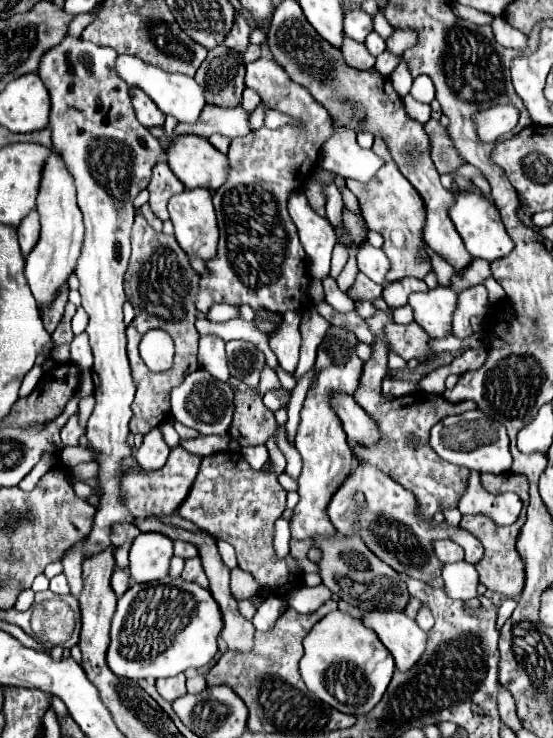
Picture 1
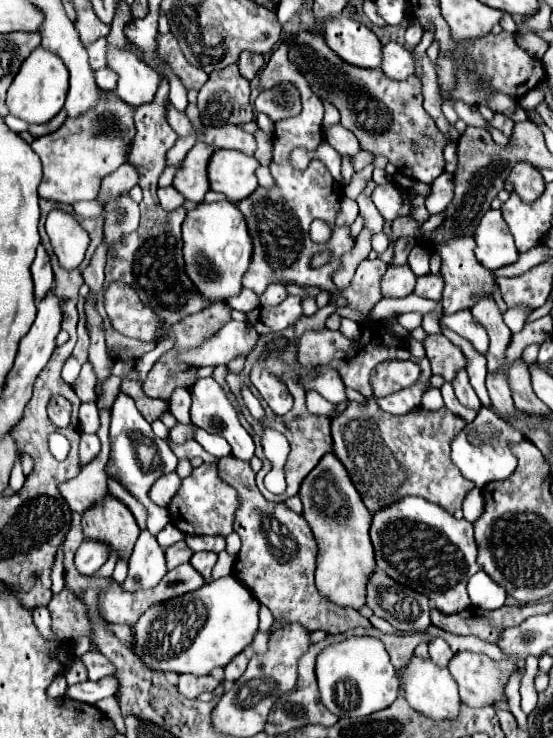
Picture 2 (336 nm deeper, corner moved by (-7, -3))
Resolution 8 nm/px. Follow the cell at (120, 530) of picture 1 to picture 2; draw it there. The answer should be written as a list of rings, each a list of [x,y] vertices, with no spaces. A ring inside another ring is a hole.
[[[100,411],[100,429],[98,429],[98,437],[102,443],[100,453],[88,465],[82,467],[78,477],[60,485],[60,493],[68,501],[72,513],[82,515],[90,507],[102,503],[104,497],[108,495],[106,487],[108,477],[104,473],[104,465],[108,463],[108,453],[110,453],[110,441],[108,441],[110,417],[110,411]]]

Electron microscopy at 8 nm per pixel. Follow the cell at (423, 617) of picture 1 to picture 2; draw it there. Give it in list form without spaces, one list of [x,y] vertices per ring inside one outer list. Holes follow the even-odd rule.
[[[438,637],[438,639],[432,639],[430,641],[430,659],[436,661],[438,665],[446,667],[448,661],[452,659],[452,655],[454,655],[454,651],[450,649],[450,645],[444,639]]]

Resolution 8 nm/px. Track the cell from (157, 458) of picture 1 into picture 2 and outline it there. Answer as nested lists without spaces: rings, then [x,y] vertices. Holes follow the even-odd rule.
[[[180,423],[174,429],[170,429],[170,435],[168,435],[168,439],[176,445],[182,445],[190,437],[192,437],[192,429],[188,425],[180,425]]]

